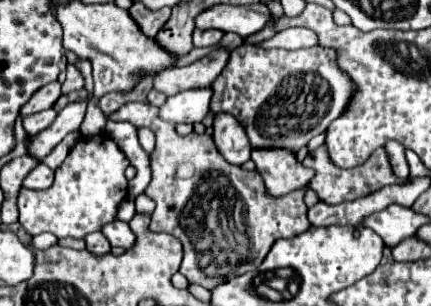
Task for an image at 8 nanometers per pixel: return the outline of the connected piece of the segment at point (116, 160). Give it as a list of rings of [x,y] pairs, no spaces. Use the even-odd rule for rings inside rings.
[[[108,135],[80,137],[64,163],[56,169],[56,179],[50,189],[18,193],[18,221],[26,233],[40,235],[44,231],[56,237],[82,239],[92,231],[100,231],[102,225],[116,219],[118,205],[128,193],[128,179],[124,175],[128,167],[126,155]]]

